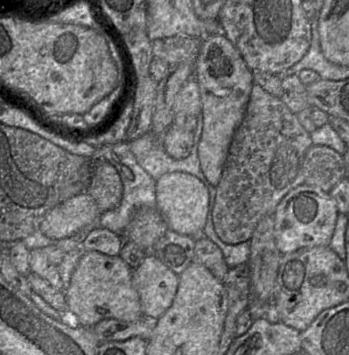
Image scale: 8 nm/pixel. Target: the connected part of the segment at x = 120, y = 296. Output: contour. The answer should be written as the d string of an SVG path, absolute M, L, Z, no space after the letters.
M86 251L79 259L65 294L68 316L76 325L93 327L103 319L136 321L143 316L137 291L131 281L132 269L117 256Z

